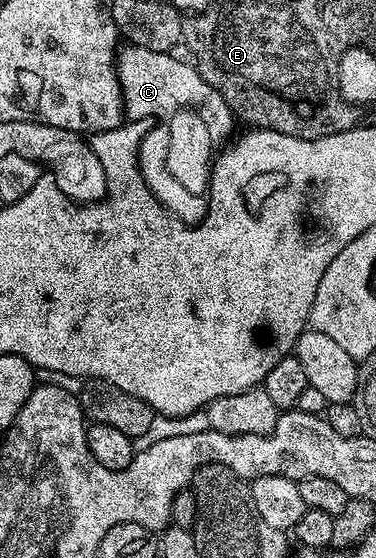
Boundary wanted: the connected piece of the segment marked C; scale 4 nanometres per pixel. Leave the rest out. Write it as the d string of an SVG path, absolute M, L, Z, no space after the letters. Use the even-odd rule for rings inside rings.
M127 44L117 54L116 68L122 88L122 108L127 118L166 119L178 110L194 110L207 124L214 139L228 136L236 126L234 112L226 100L200 76L197 69L172 59L169 53L148 51L139 45Z

